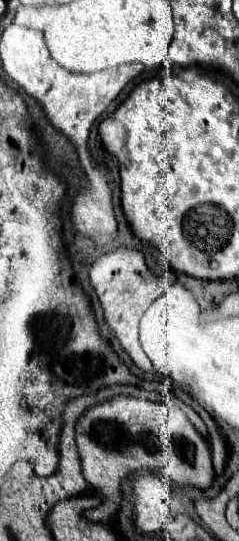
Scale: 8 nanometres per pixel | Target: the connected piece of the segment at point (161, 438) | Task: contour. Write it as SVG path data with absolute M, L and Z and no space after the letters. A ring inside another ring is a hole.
M114 396L112 400L108 400L104 404L96 404L90 410L86 410L86 414L78 420L76 446L78 446L82 474L84 474L86 482L104 496L102 506L86 512L86 518L90 518L92 522L110 520L118 512L120 500L122 500L120 484L130 472L136 472L136 470L150 470L150 472L164 474L164 482L170 488L172 486L176 486L176 488L192 486L192 488L208 490L214 482L212 454L210 454L210 446L208 446L206 438L202 438L198 434L198 430L186 418L186 414L172 402L150 402L150 400L132 398L132 396Z

